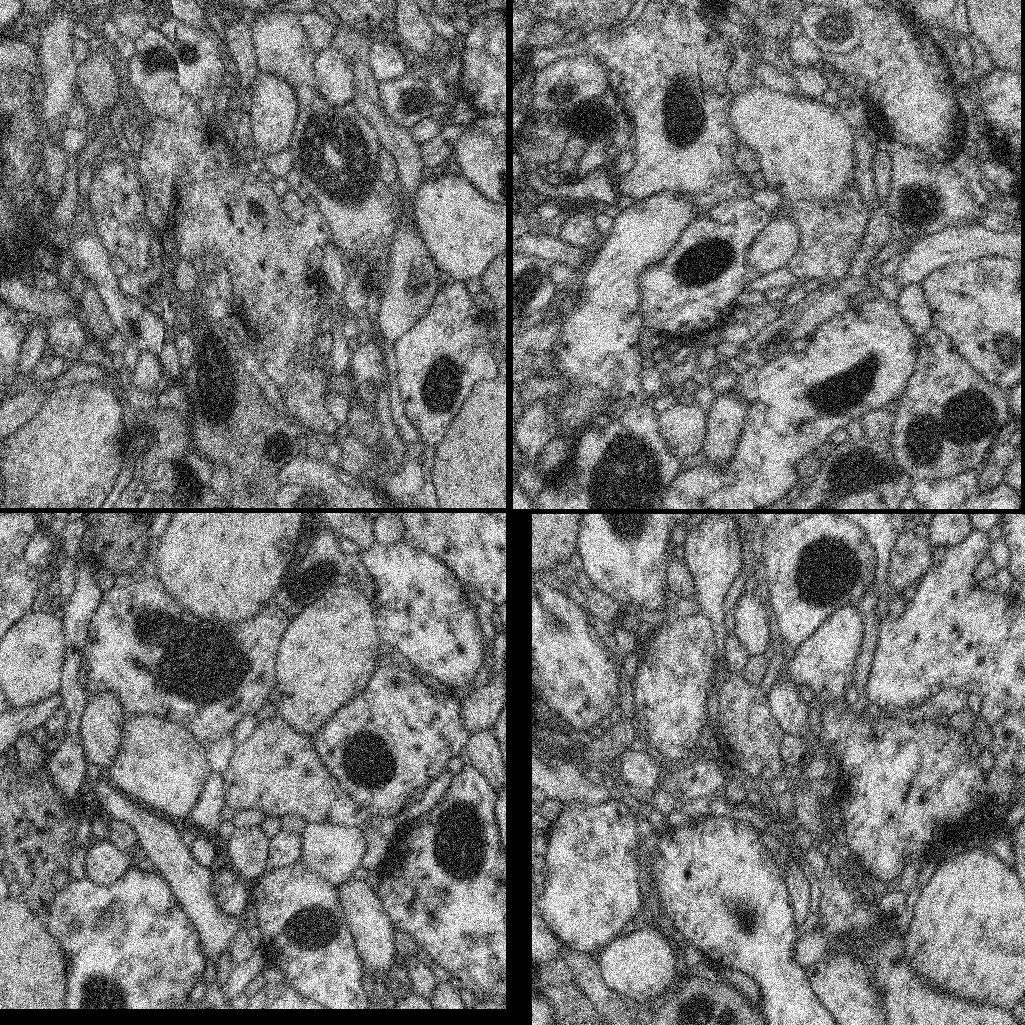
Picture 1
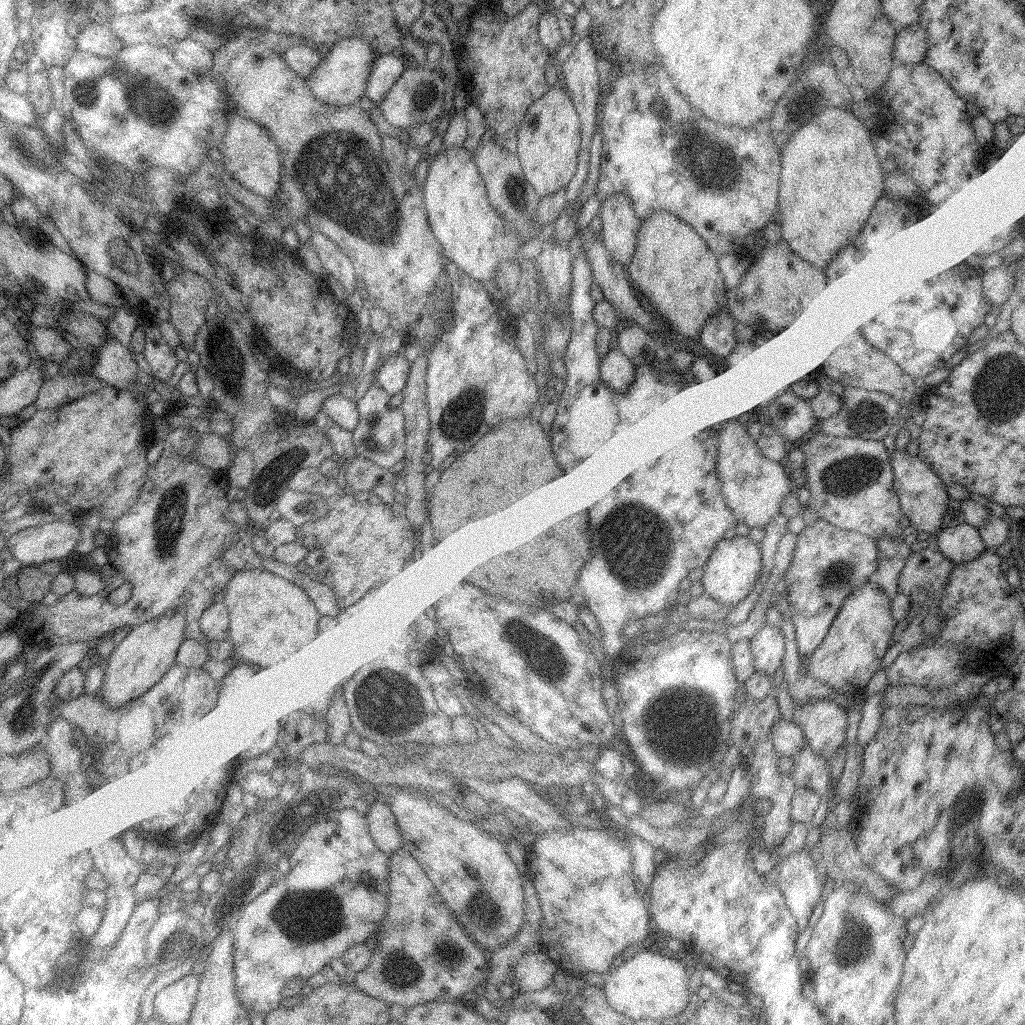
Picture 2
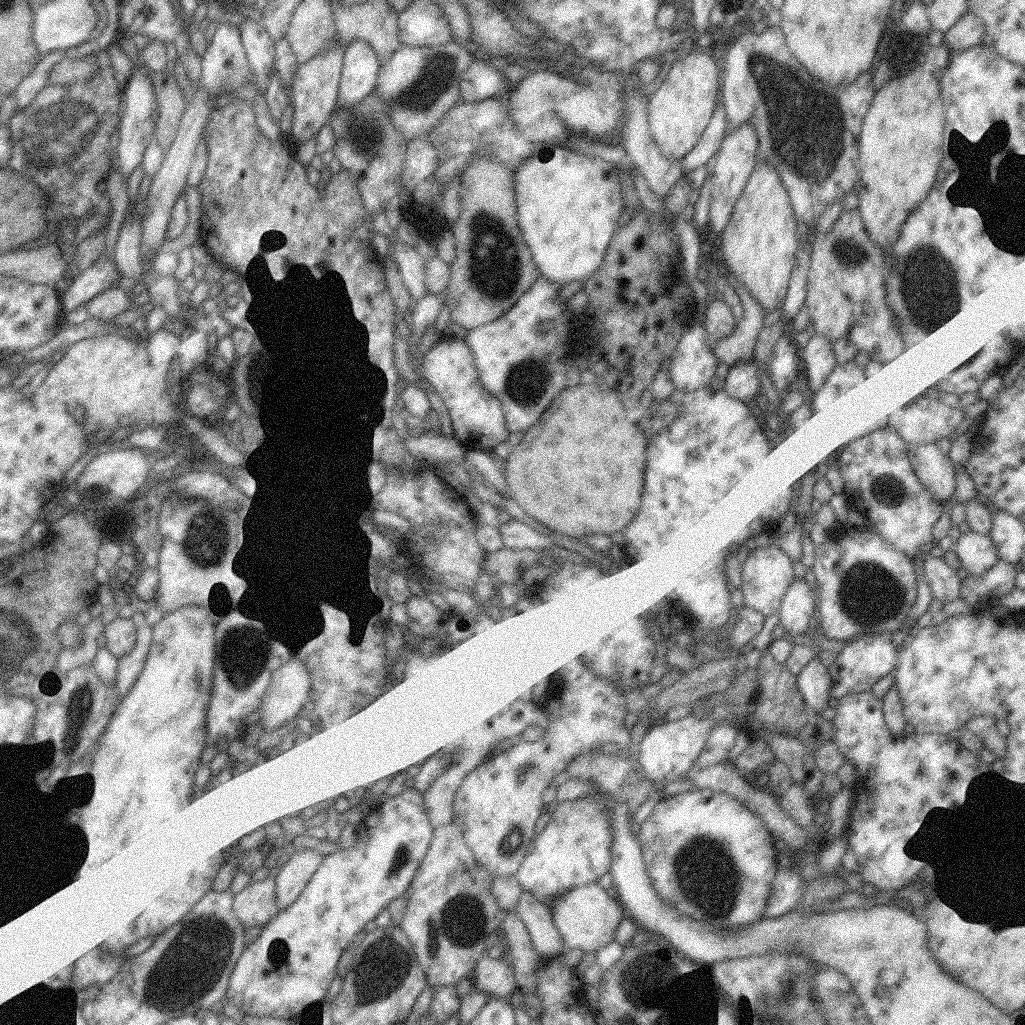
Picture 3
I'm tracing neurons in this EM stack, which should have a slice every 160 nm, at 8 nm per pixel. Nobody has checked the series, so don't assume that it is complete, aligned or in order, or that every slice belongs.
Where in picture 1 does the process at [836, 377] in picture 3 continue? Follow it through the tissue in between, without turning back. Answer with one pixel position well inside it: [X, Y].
[284, 849]

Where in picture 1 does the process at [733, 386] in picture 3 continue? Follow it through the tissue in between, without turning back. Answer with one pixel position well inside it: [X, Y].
[191, 882]

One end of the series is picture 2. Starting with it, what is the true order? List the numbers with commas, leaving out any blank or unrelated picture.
2, 1, 3

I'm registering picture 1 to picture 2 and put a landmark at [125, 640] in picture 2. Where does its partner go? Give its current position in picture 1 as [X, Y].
[647, 198]

